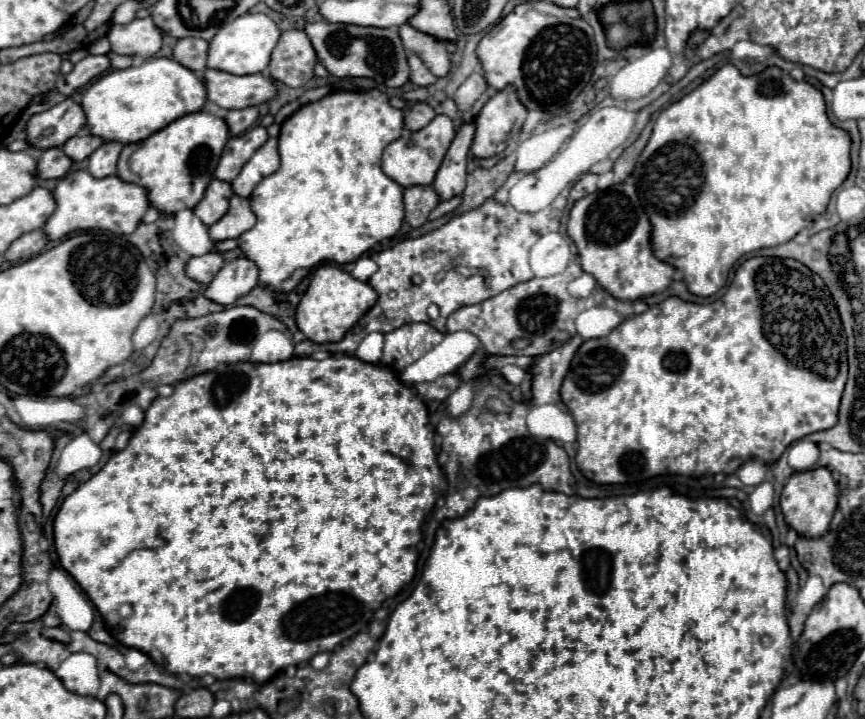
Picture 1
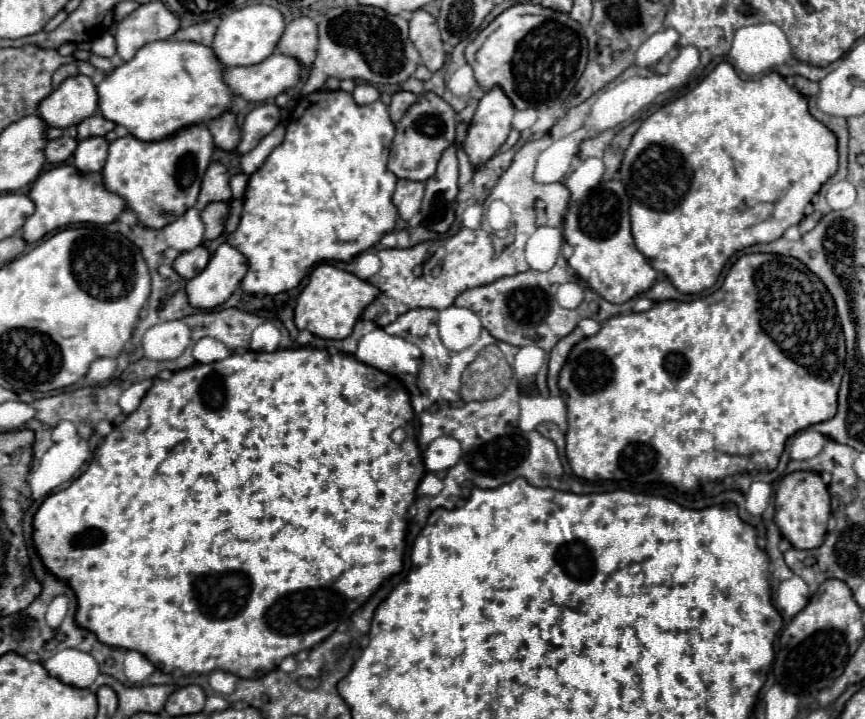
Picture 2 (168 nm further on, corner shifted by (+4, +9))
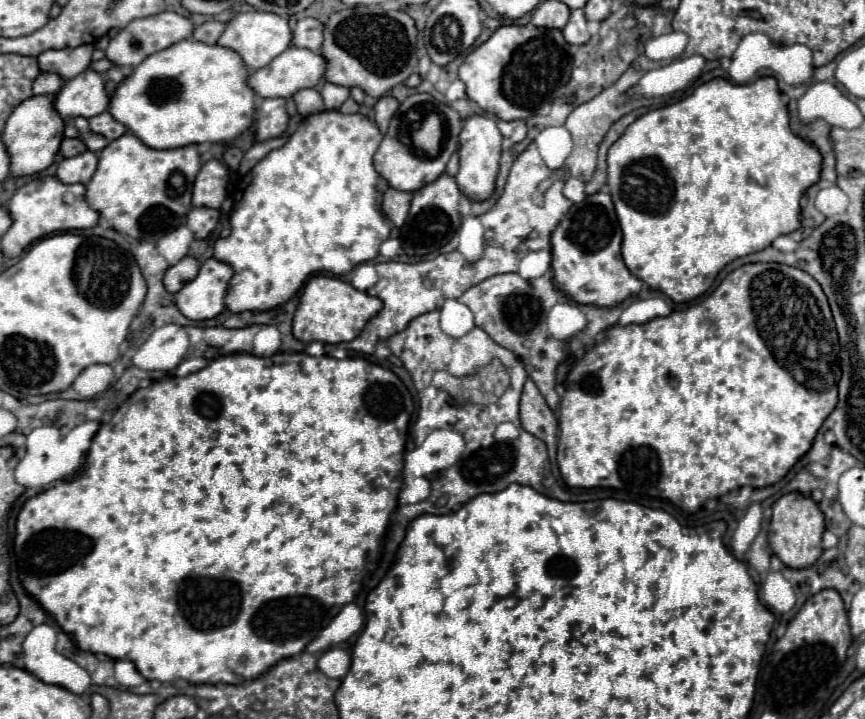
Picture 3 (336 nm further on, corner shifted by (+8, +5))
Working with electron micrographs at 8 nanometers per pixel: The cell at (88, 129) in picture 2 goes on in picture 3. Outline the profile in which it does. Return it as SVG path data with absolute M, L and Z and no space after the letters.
M105 111L105 113L101 113L101 115L91 117L91 119L89 119L89 127L91 127L91 131L93 131L93 133L99 133L99 135L107 137L109 141L119 139L119 137L127 131L127 129L125 129L125 125L117 123L117 121L111 117L111 113L109 113L109 111Z

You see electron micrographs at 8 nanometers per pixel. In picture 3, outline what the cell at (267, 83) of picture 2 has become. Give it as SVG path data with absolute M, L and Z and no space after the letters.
M289 47L285 49L279 57L275 57L269 67L265 69L257 69L249 75L247 85L255 91L255 95L259 97L293 97L297 91L307 89L307 87L315 87L321 77L325 73L325 61L321 57L321 53L311 53L309 49L297 49L297 47Z

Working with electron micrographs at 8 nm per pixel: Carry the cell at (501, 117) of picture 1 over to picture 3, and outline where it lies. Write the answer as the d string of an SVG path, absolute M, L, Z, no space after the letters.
M489 113L467 117L465 127L461 129L459 141L461 141L461 147L459 147L459 173L455 177L457 185L467 197L471 197L471 199L479 197L479 201L481 201L483 197L491 195L491 189L495 187L497 171L499 171L503 135L497 127L497 119Z

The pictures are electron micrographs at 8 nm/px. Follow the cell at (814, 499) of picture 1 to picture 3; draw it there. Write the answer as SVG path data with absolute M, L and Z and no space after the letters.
M791 491L779 497L773 503L773 515L769 525L769 545L773 553L783 561L783 565L791 565L793 569L801 569L803 565L813 565L823 553L821 535L825 531L825 515L819 505L811 499L811 495Z

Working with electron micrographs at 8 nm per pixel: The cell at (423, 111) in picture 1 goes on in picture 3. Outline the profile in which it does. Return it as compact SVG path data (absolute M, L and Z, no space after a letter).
M381 97L377 103L375 103L375 123L379 125L381 133L387 131L389 127L389 121L393 117L393 113L397 111L399 107L399 101L395 97Z

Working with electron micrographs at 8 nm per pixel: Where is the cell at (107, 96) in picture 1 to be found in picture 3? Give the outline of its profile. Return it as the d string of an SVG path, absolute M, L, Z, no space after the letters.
M183 39L141 61L111 93L109 113L153 149L173 149L205 141L231 143L251 125L255 113L255 93L247 87L247 77L249 71L235 51L219 45L205 45L195 39Z

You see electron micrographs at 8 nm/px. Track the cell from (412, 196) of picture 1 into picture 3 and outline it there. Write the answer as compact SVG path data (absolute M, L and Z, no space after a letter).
M387 189L383 195L383 213L393 221L393 225L401 227L407 219L409 205L411 205L413 193L407 191L397 191L397 189Z

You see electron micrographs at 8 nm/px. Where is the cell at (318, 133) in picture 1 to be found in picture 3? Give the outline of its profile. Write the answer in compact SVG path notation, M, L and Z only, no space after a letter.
M319 111L319 113L313 113L313 115L307 115L297 131L289 137L289 141L271 151L265 159L261 159L247 175L239 177L237 185L235 185L235 193L233 193L233 199L235 199L235 207L233 207L233 213L231 213L231 235L227 239L217 239L215 243L215 253L213 257L219 259L219 261L225 261L233 267L235 275L229 283L229 291L225 295L225 303L227 307L233 311L233 313L243 313L243 311L265 311L265 309L273 309L281 303L285 303L287 299L291 299L299 289L301 285L307 281L309 275L317 273L317 271L329 271L329 273L335 273L335 275L345 275L349 273L355 265L363 263L363 261L371 261L377 257L379 253L379 245L389 237L389 231L391 231L391 221L387 219L387 215L383 213L381 209L381 201L383 201L383 191L387 189L387 181L375 171L373 167L373 153L375 149L379 147L383 139L383 133L379 131L379 127L365 115L361 113L355 113L355 115L343 115L341 111Z

